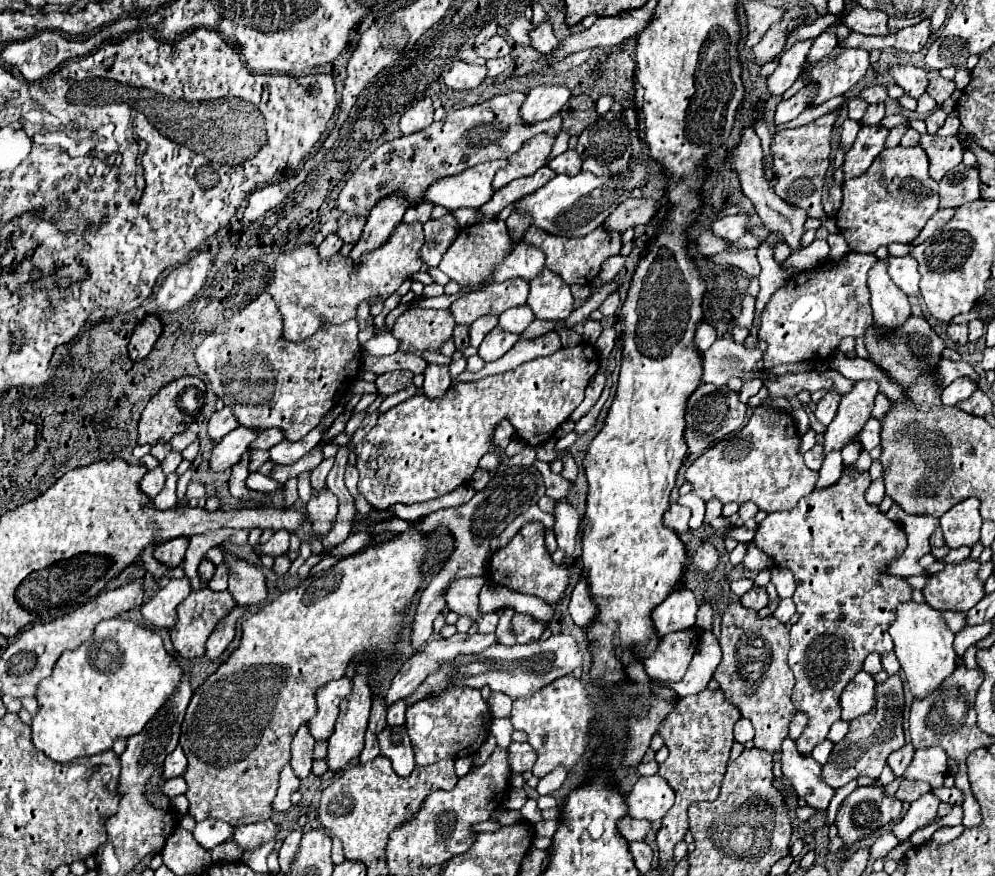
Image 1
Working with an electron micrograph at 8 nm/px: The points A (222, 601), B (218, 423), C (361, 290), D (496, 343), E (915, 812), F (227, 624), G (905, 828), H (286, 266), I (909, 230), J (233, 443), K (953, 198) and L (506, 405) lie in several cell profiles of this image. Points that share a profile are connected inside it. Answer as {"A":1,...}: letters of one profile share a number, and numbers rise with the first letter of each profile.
{"A":1,"B":2,"C":3,"D":4,"E":5,"F":6,"G":5,"H":3,"I":7,"J":8,"K":9,"L":10}

